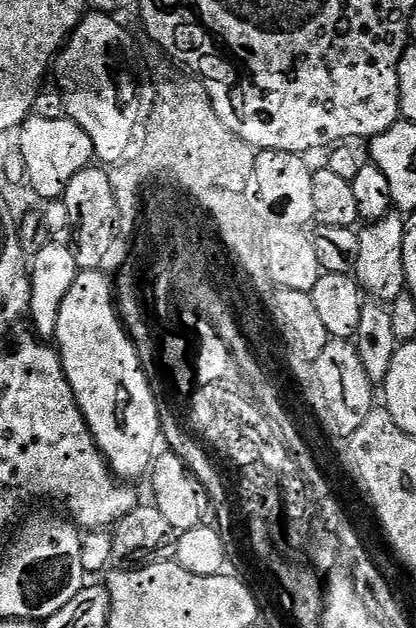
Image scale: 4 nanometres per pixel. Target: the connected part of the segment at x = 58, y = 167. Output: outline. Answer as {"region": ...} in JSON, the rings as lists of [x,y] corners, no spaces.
{"region":[[[31,114],[20,124],[19,135],[18,149],[25,161],[27,186],[32,194],[42,201],[63,200],[64,191],[70,185],[70,181],[74,181],[76,174],[93,162],[90,137],[86,137],[84,130],[67,117],[50,120]]]}

